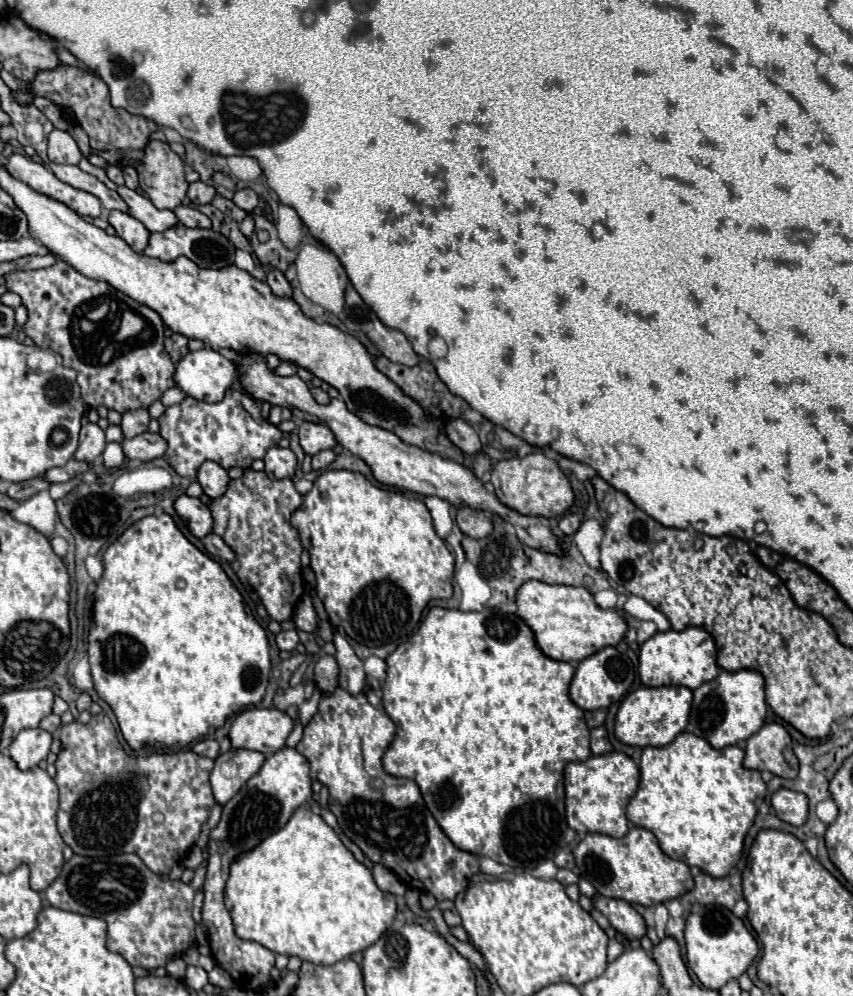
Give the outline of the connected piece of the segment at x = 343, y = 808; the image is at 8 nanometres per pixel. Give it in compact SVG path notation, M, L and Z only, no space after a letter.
M337 688L331 696L321 698L319 712L305 726L303 740L297 744L297 752L309 760L313 778L329 786L329 810L337 816L341 830L367 854L371 862L383 864L385 868L393 870L409 888L431 892L439 902L453 900L459 892L465 890L469 878L479 872L479 856L459 850L445 836L445 832L425 806L419 786L413 780L395 778L383 770L381 758L393 738L395 724L383 710L369 704L365 692L353 696L347 690Z

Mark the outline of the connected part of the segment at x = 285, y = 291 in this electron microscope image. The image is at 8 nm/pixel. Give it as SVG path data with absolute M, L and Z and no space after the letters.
M269 270L267 272L267 284L271 286L271 290L273 290L273 294L275 296L291 296L291 286L289 286L289 282L285 280L285 276L283 276L283 272L279 272L279 270Z

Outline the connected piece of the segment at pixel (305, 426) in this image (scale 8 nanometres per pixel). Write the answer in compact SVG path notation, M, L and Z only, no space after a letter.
M299 422L299 440L301 440L301 448L309 456L337 446L335 434L327 426L315 422Z

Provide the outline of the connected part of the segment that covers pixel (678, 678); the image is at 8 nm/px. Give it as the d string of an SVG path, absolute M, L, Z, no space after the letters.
M685 628L681 632L657 632L641 646L639 676L645 686L687 686L695 690L703 682L713 680L717 674L717 648L713 636L707 630Z

